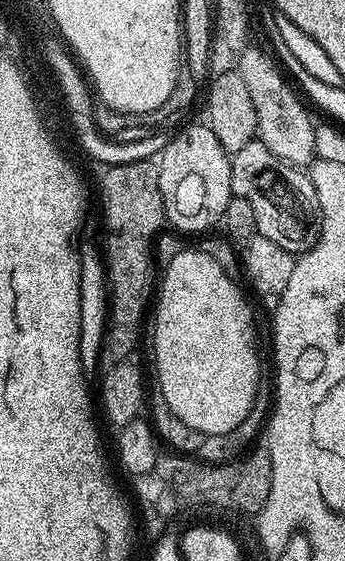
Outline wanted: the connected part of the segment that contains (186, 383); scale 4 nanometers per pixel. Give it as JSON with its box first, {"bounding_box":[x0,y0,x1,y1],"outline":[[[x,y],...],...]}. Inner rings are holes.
{"bounding_box":[153,249,261,433],"outline":[[[191,249],[191,251],[177,252],[168,261],[167,272],[164,275],[162,272],[157,283],[157,302],[153,307],[153,315],[155,311],[155,375],[159,378],[157,389],[165,397],[169,409],[175,416],[185,421],[189,429],[197,429],[201,433],[229,433],[229,429],[236,429],[237,425],[241,424],[241,421],[244,421],[250,413],[261,376],[259,351],[255,348],[255,319],[251,316],[251,307],[247,304],[242,289],[235,282],[232,276],[225,273],[225,269],[221,269],[221,265],[217,265],[217,261],[213,261],[213,257],[201,253],[198,249]]]}

